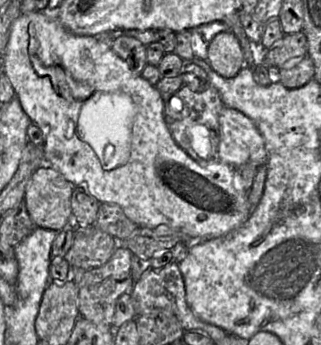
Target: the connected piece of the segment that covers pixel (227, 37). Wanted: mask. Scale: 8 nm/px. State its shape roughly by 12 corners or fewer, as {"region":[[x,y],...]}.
{"region":[[231,31],[218,33],[207,62],[218,75],[232,78],[245,54]]}

